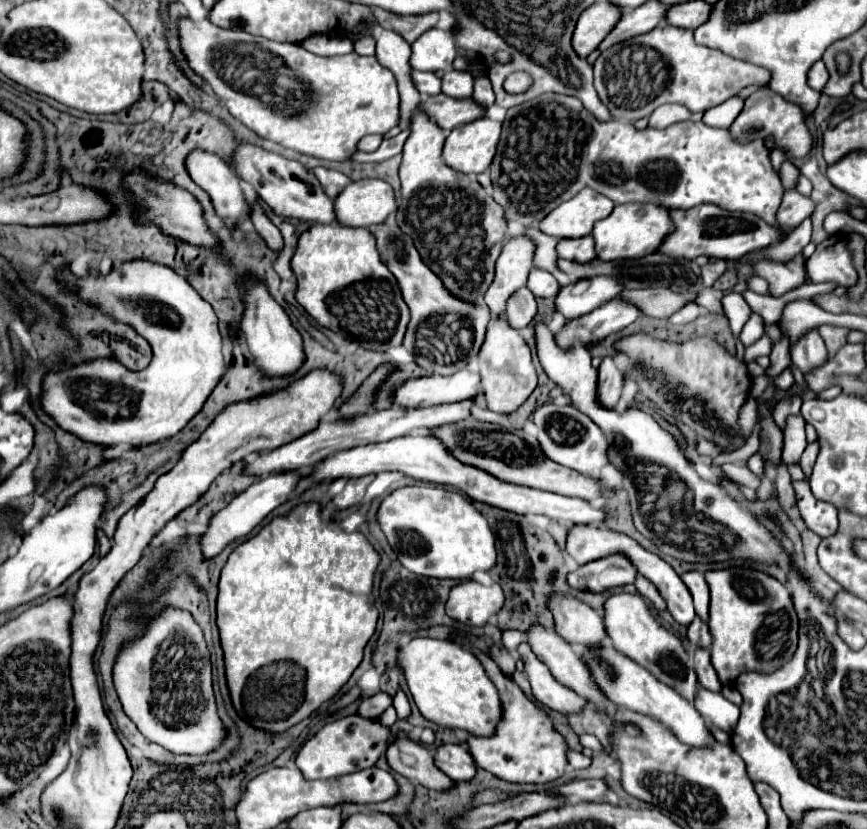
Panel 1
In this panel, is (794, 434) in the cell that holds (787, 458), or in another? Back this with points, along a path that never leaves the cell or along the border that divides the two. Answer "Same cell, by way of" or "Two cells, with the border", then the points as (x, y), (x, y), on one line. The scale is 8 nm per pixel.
Same cell, by way of (794, 446)

